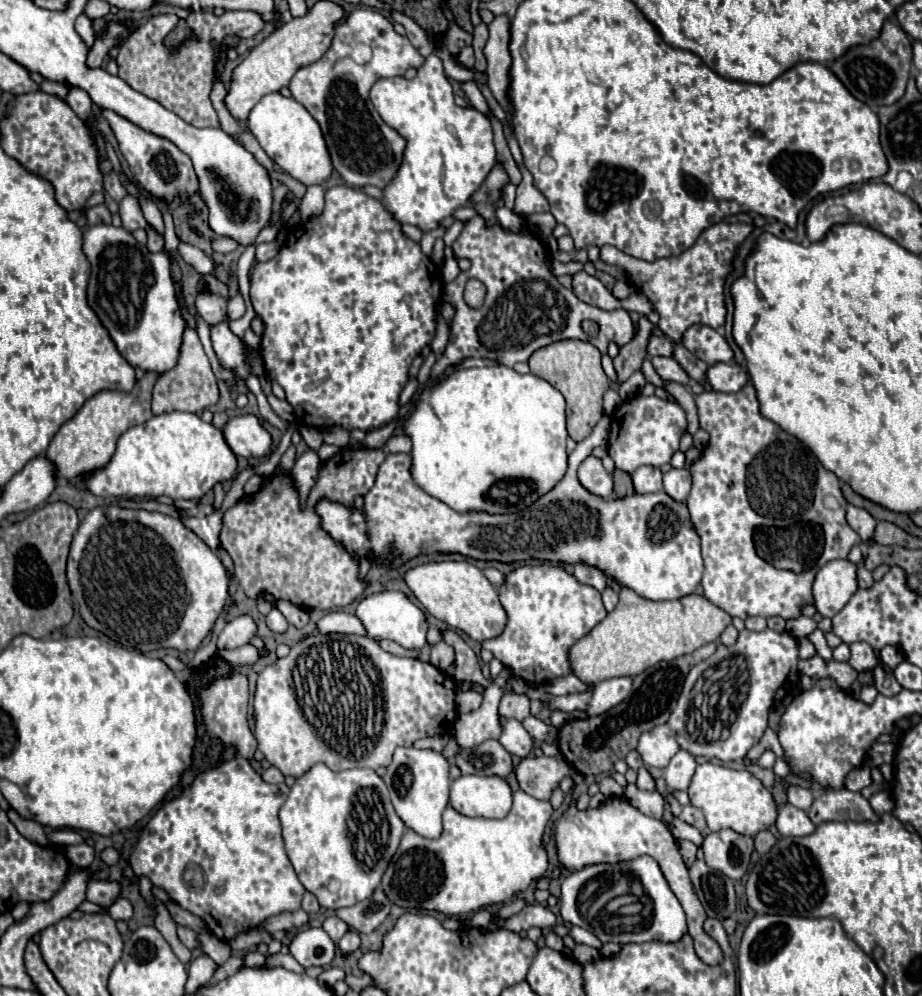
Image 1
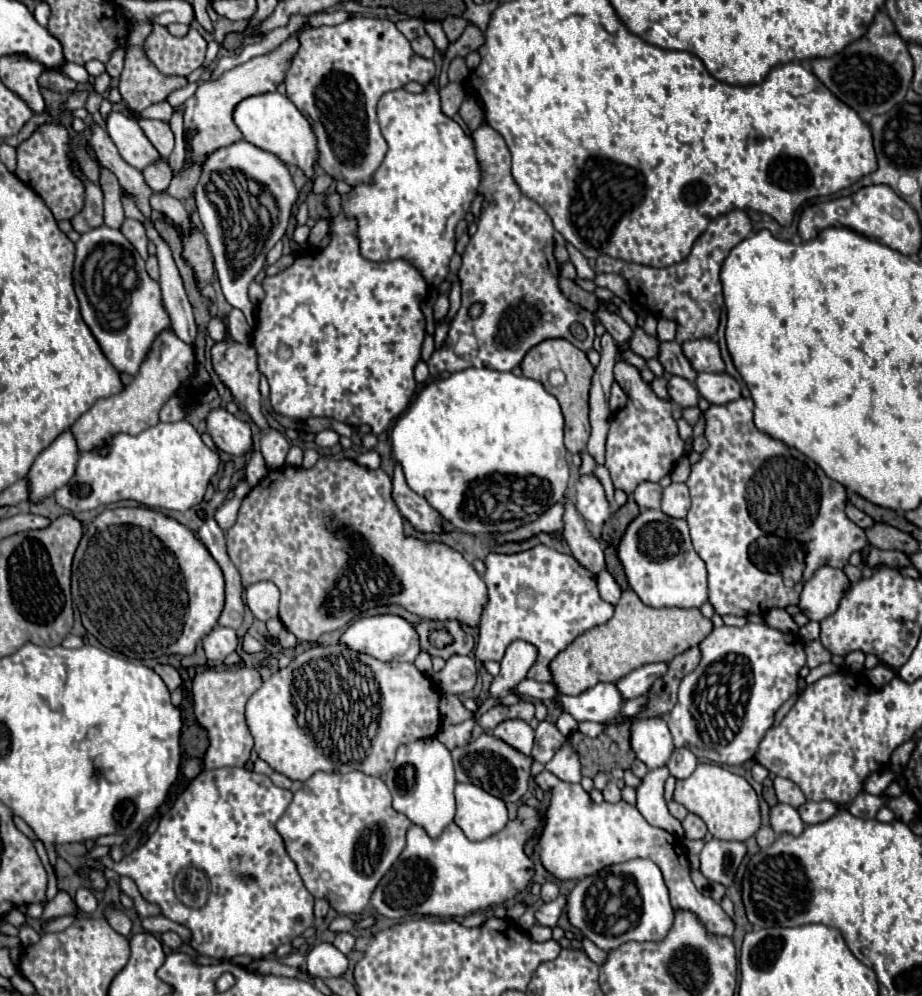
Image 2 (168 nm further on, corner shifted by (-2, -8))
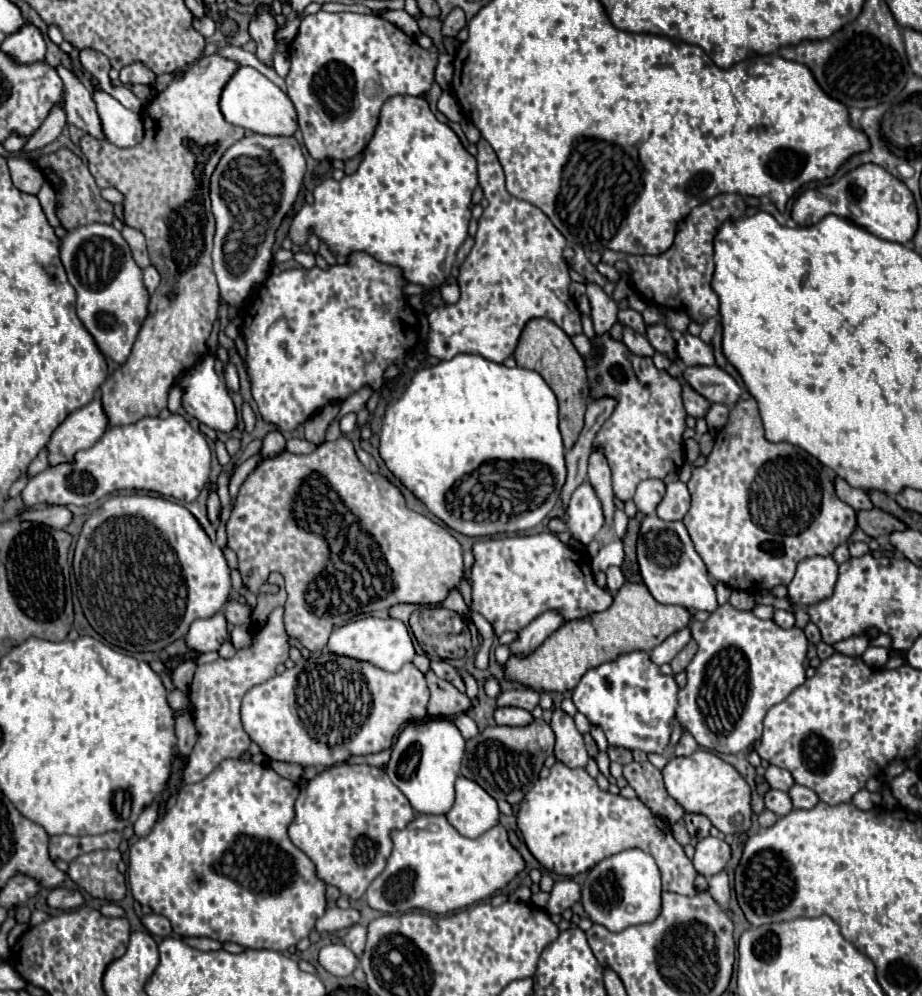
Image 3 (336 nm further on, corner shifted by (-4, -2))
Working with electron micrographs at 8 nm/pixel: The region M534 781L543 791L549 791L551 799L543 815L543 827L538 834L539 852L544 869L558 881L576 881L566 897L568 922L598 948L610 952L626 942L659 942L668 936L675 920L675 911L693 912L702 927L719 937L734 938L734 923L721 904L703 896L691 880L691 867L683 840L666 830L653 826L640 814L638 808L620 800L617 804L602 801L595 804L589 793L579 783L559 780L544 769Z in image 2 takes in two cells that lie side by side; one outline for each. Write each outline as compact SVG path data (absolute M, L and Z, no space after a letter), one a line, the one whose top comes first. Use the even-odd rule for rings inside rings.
M546 769L542 770L534 781L541 790L552 794L543 815L543 827L538 834L541 863L549 874L558 881L577 882L607 866L628 862L634 858L652 860L662 872L671 906L675 911L693 912L706 932L713 936L734 938L732 932L736 920L730 919L720 903L703 896L692 883L690 862L686 857L683 840L649 824L638 808L623 799L617 804L607 801L595 804L581 784L563 782Z
M634 858L614 864L576 882L566 897L568 922L598 948L610 952L626 942L659 942L675 920L669 891L660 868L652 860Z

